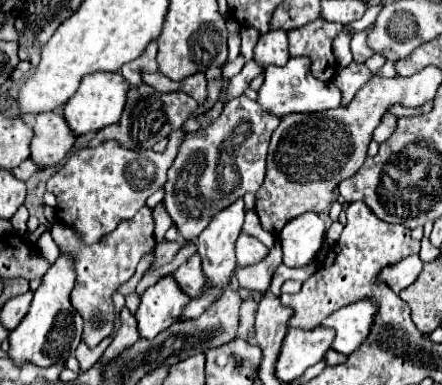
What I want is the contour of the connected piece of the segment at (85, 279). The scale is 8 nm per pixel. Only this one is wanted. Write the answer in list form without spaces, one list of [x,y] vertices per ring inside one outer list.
[[[143,207],[133,219],[121,223],[115,231],[111,231],[107,237],[103,237],[95,245],[83,245],[79,241],[79,235],[61,223],[53,225],[51,237],[57,243],[59,251],[65,251],[75,259],[77,279],[75,279],[75,287],[71,291],[71,305],[83,317],[83,321],[85,321],[83,341],[87,343],[87,347],[93,349],[105,337],[109,337],[115,327],[115,307],[113,307],[111,295],[117,291],[117,287],[121,283],[125,283],[135,273],[139,259],[155,247],[151,209]]]

